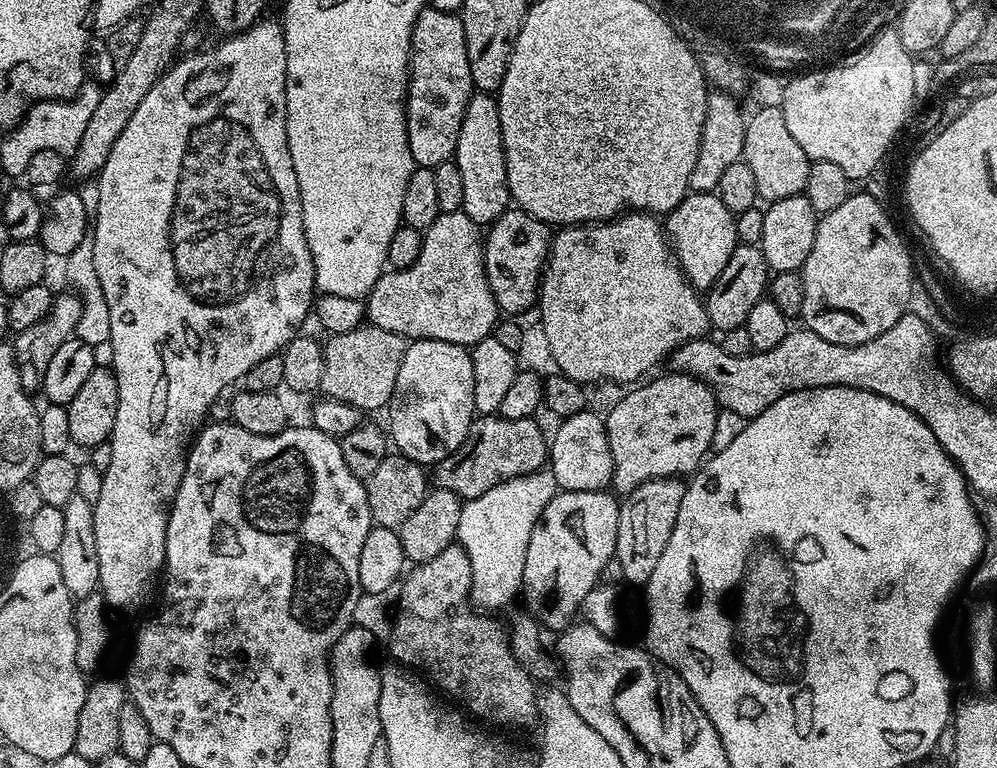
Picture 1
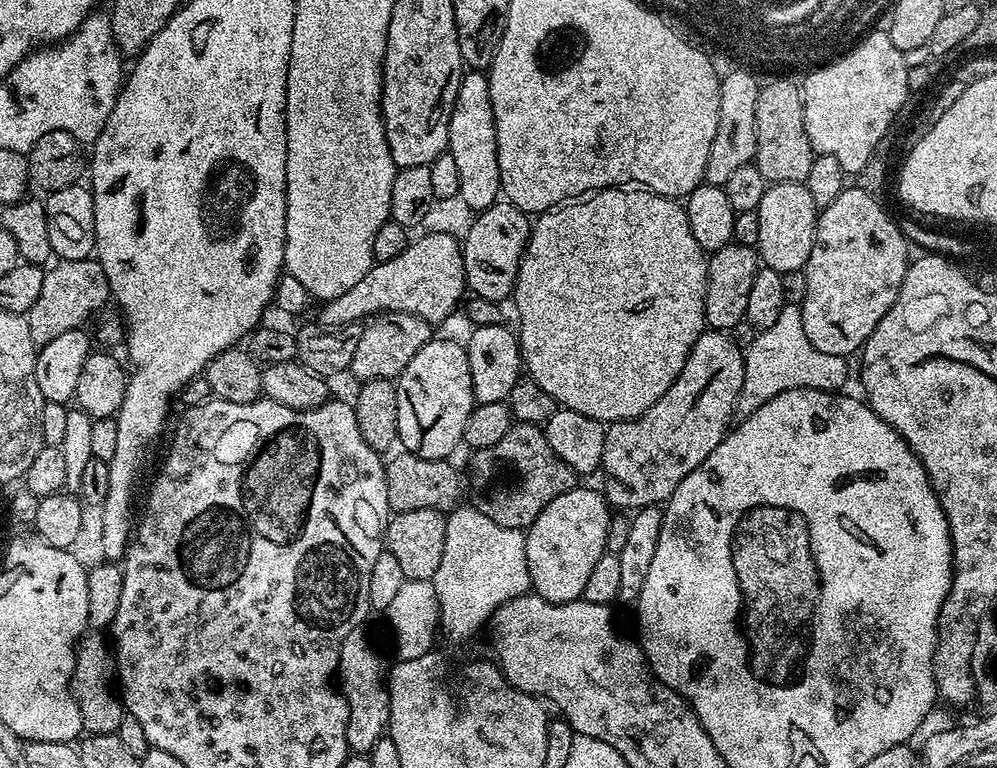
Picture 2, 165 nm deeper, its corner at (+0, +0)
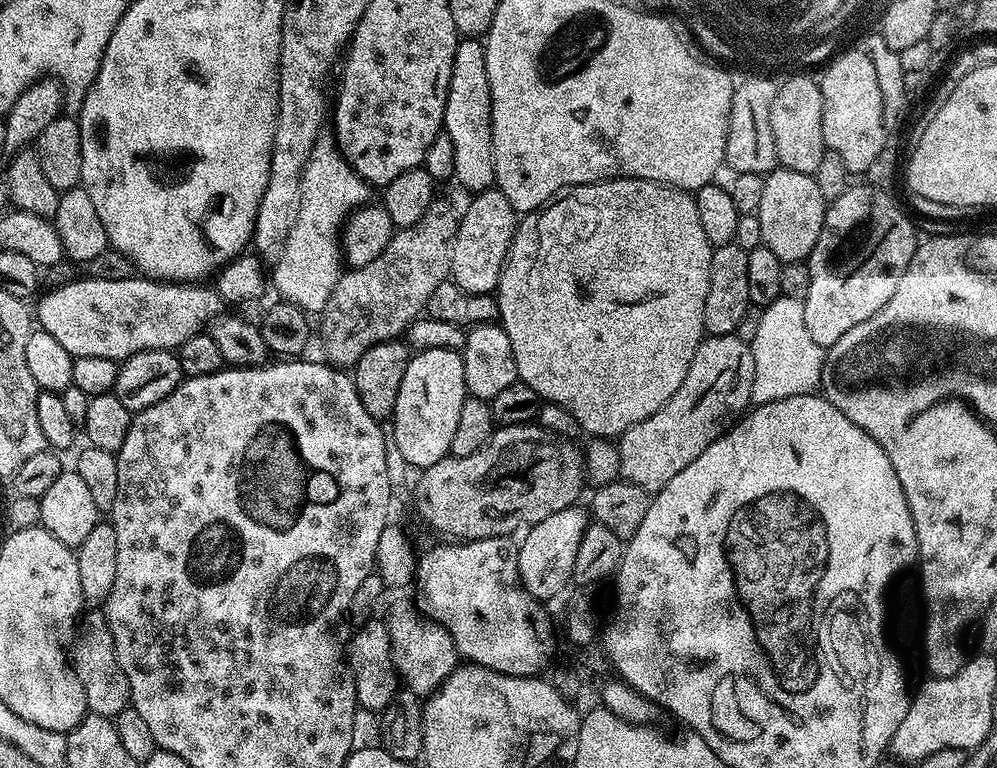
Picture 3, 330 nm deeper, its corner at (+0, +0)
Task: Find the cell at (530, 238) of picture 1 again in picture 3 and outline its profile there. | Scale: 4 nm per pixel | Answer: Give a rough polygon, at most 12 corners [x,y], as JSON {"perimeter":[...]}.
{"perimeter":[[493,186],[475,193],[452,238],[450,279],[492,294],[518,214]]}

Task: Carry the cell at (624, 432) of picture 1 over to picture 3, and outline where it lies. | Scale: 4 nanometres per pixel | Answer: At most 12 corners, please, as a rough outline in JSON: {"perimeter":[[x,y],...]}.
{"perimeter":[[700,341],[682,386],[616,449],[649,494],[752,404],[752,345]]}

